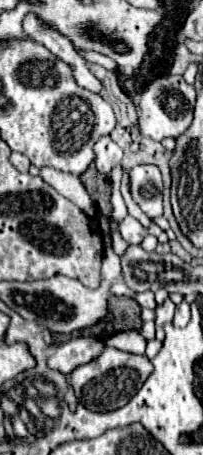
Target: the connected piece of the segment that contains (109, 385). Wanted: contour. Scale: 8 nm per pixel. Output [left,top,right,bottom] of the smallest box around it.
[73,348,153,412]

